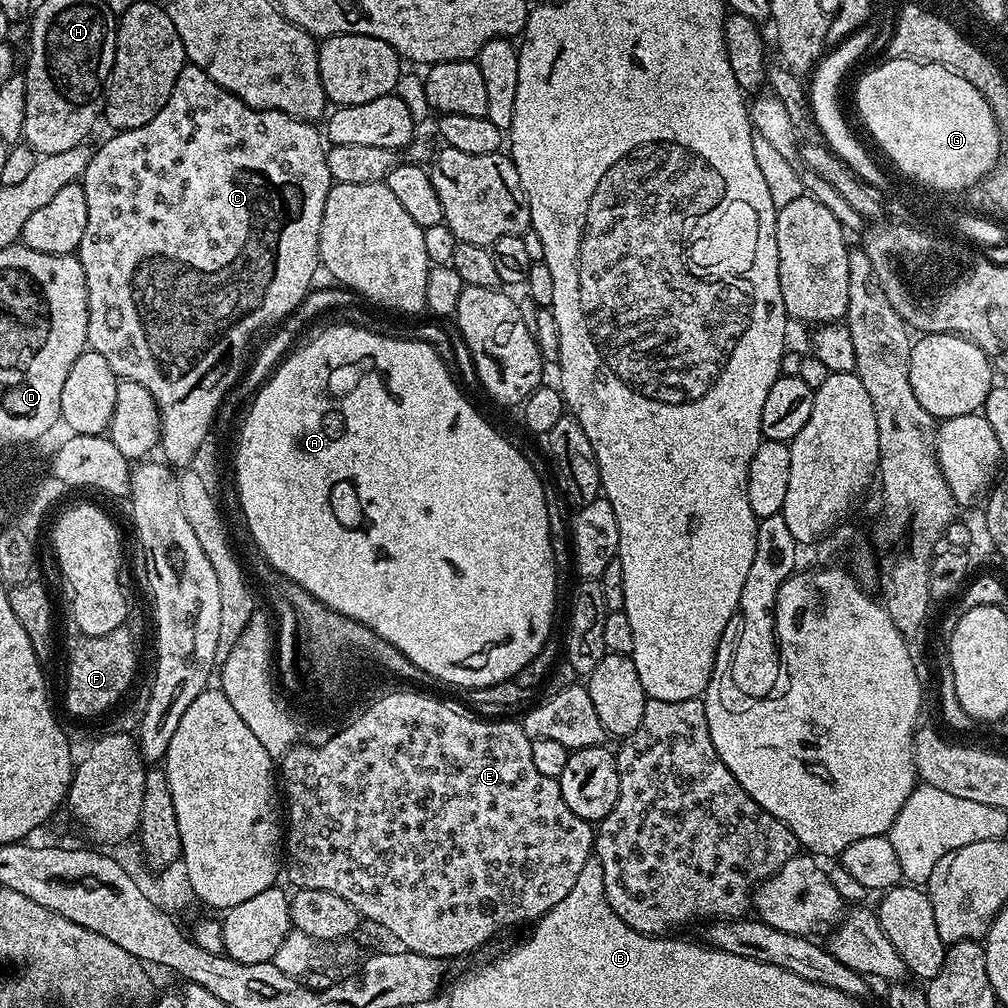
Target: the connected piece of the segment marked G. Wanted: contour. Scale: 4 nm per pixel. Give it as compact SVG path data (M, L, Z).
M885 59L883 63L877 68L870 69L857 82L856 108L860 111L861 122L868 127L869 134L876 139L876 144L885 152L885 157L889 161L899 160L900 168L908 168L908 172L912 172L912 176L920 176L920 180L925 180L928 184L936 184L936 188L960 188L960 184L972 184L972 180L976 180L976 176L980 176L980 172L984 172L984 168L988 168L988 164L992 164L992 156L996 156L996 140L994 138L996 137L996 128L992 128L994 114L990 110L986 98L982 98L980 91L974 86L970 86L970 82L966 82L966 78L954 74L950 69L944 68L940 64L889 59Z

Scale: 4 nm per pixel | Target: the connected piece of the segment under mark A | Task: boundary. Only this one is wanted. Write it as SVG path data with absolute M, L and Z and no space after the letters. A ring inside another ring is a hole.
M336 324L333 328L324 328L309 344L301 343L295 350L284 357L277 365L275 372L252 396L247 405L248 413L244 416L244 425L240 428L240 441L236 444L236 488L240 491L240 508L244 511L244 520L248 523L248 532L256 543L255 551L267 560L274 571L290 579L302 587L303 590L316 595L323 595L336 608L345 608L351 616L370 618L377 634L386 641L393 643L398 650L422 670L429 672L436 682L445 680L448 684L457 684L460 688L479 690L482 686L494 686L498 682L510 679L526 662L535 658L542 650L544 643L553 635L552 615L556 612L556 577L558 571L555 566L554 551L551 549L550 522L547 518L546 484L540 481L536 468L480 413L481 409L464 397L462 390L450 378L450 370L438 358L434 346L417 340L406 340L403 336L390 336L379 330L371 332L368 328L359 328L356 324Z

